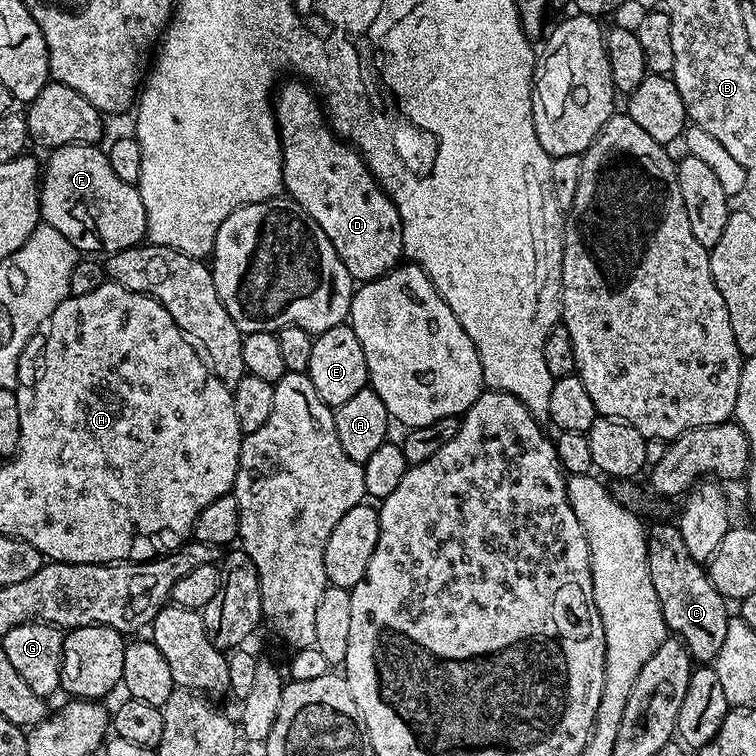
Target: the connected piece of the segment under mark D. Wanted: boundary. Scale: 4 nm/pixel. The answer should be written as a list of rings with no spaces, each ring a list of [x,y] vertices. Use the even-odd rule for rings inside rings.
[[[281,83],[274,96],[276,127],[280,134],[280,149],[284,155],[284,186],[287,195],[298,206],[302,206],[302,210],[306,210],[306,214],[310,214],[310,218],[314,218],[318,226],[322,226],[326,238],[330,238],[330,246],[338,250],[338,258],[342,258],[353,281],[377,280],[397,267],[404,256],[402,218],[394,202],[384,193],[384,189],[368,169],[363,156],[336,135],[317,93],[307,83],[295,83]]]

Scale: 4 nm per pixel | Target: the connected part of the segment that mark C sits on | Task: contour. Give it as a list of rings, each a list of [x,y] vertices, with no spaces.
[[[675,523],[656,524],[647,529],[646,535],[650,582],[654,582],[654,594],[658,594],[665,629],[684,643],[693,661],[715,661],[722,650],[722,642],[726,642],[729,601],[714,590],[705,565],[690,558],[690,550],[686,550],[686,542],[682,542],[682,534]]]

